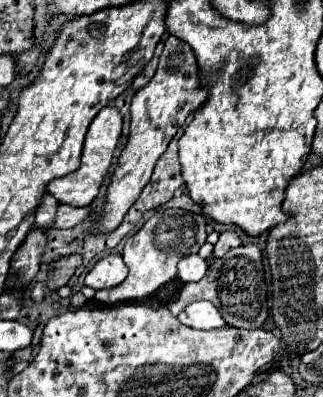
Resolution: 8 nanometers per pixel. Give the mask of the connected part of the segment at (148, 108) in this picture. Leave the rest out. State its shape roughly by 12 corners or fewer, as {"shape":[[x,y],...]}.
{"shape":[[170,35],[130,105],[128,145],[96,231],[112,231],[208,93]]}

